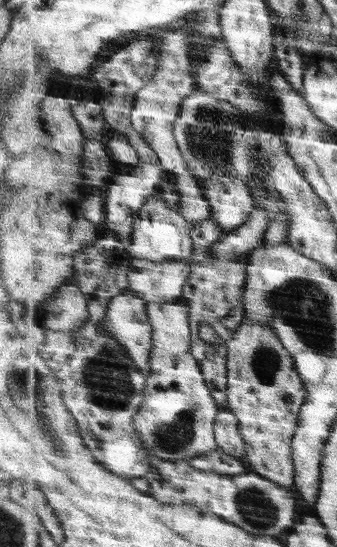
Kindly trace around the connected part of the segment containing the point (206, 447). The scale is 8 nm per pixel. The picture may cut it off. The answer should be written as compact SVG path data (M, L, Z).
M186 299L172 304L148 304L148 315L154 326L154 350L150 363L156 370L148 376L144 392L148 402L144 402L134 425L142 433L144 442L148 442L148 450L166 460L192 460L219 448L215 424L222 407L208 385L203 366L192 354L190 306Z

